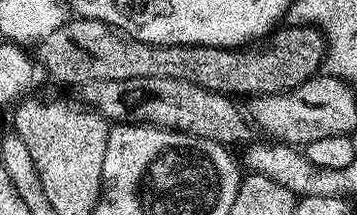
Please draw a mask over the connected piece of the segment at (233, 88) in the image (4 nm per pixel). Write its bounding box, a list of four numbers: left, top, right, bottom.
[42,18,327,98]

